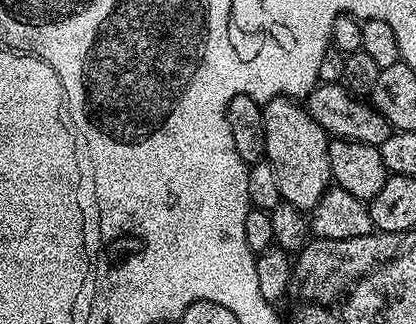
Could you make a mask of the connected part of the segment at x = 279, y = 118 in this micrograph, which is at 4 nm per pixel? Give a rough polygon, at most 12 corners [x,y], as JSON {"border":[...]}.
{"border":[[298,100],[263,105],[280,198],[311,211],[332,184],[329,134]]}

